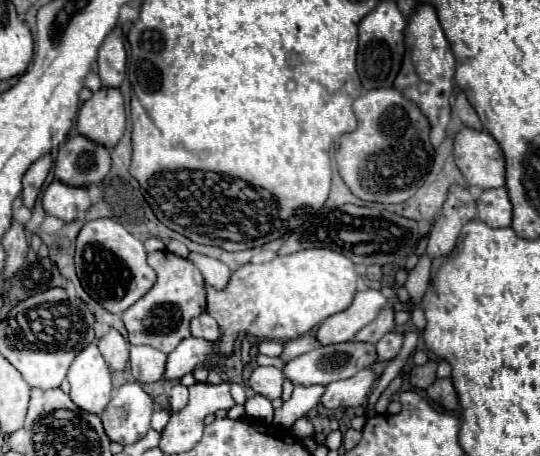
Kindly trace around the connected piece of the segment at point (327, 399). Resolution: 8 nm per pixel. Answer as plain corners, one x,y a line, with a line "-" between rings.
369,368
359,370
353,378
335,380
325,386
321,396
321,404
325,408
347,408
347,406
361,406
367,400
369,388
375,382
375,376

